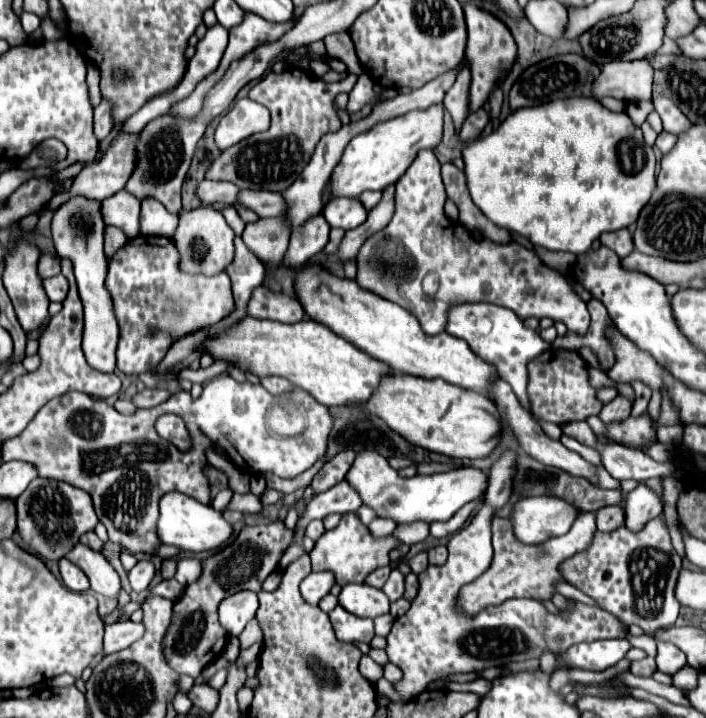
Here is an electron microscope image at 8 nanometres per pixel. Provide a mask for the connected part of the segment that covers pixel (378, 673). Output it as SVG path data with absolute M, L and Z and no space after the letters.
M363 656L363 658L361 658L359 670L361 670L361 674L363 674L369 682L373 682L373 684L383 676L383 668L377 666L369 656Z

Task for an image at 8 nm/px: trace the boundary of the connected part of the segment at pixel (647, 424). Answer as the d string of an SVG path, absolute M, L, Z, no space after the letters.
M643 412L641 416L629 416L627 420L615 424L605 424L599 420L599 416L591 416L587 422L599 436L611 438L613 442L619 442L631 450L649 450L657 442L649 412Z

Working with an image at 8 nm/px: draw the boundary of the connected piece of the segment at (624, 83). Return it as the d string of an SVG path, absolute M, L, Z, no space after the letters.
M613 60L601 68L601 74L593 82L595 96L613 96L619 100L651 100L653 64L643 60Z

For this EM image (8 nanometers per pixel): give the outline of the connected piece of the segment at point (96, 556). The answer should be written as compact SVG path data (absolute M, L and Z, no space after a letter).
M77 542L67 554L67 560L71 560L73 564L77 564L87 578L91 580L91 590L99 592L103 596L117 596L121 590L121 582L119 582L119 574L111 568L111 564L103 558L101 552L85 548L85 544Z

